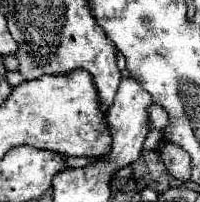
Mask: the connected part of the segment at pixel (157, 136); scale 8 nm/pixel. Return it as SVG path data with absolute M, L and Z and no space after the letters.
M152 129L144 142L143 148L148 150L159 149L163 140L163 133L163 130Z

